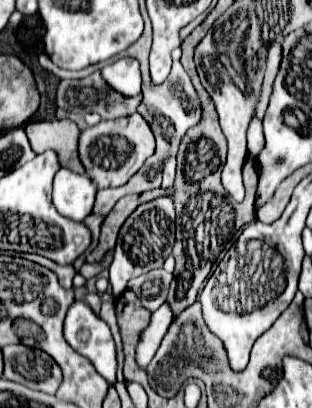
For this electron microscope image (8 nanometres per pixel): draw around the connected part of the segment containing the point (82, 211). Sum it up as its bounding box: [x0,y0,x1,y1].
[53,168,97,220]

